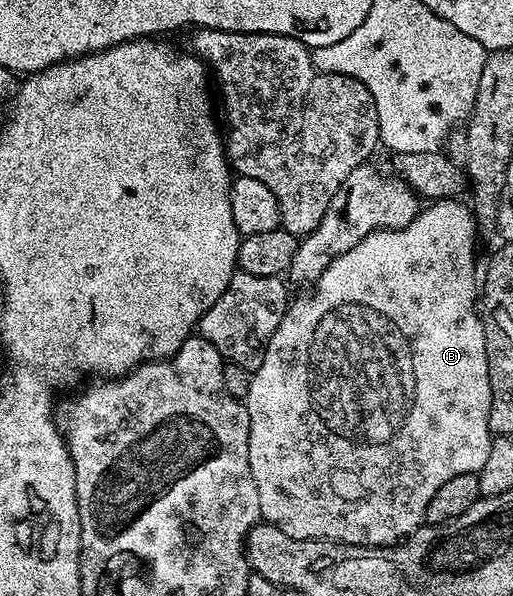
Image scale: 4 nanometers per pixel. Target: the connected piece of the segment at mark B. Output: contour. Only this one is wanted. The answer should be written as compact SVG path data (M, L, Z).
M445 198L445 199L443 199L443 200L437 200L437 201L435 201L435 202L432 202L432 203L429 203L429 204L428 204L428 205L427 205L427 206L424 206L424 207L421 207L421 209L420 209L420 211L419 211L419 212L417 212L417 213L416 213L416 216L415 216L415 218L413 218L413 219L412 219L412 220L411 220L411 221L410 221L410 223L409 223L409 224L408 224L408 225L406 225L406 226L405 226L405 228L381 228L381 229L380 229L380 231L379 231L379 232L371 232L371 233L369 233L369 235L368 235L368 236L366 236L366 237L364 237L364 238L362 238L362 240L361 240L361 241L360 241L360 242L358 242L358 244L357 244L357 245L356 245L356 246L350 246L350 248L349 248L349 249L348 249L348 250L346 250L346 251L345 251L345 252L344 252L344 253L342 253L342 254L341 254L341 255L340 255L340 256L335 256L335 258L334 258L334 259L333 259L333 260L332 260L332 261L331 261L331 262L330 262L330 263L328 263L328 265L327 265L327 266L326 266L326 268L325 268L325 269L324 269L324 270L322 270L322 272L321 272L321 274L320 274L320 276L319 276L319 277L318 277L318 278L317 278L317 280L315 280L315 282L314 282L314 287L313 287L313 288L312 288L312 289L311 289L311 291L312 291L312 290L313 290L313 292L312 292L312 293L310 293L310 294L309 294L309 296L304 296L304 297L302 297L302 298L301 298L301 300L296 300L296 299L293 299L293 300L292 300L292 301L291 301L291 303L289 303L289 306L288 306L288 308L287 308L287 309L286 309L286 310L285 310L285 311L284 311L284 317L283 317L283 318L282 318L282 322L278 322L278 330L274 330L274 334L273 334L273 335L272 335L272 337L270 337L270 338L269 338L269 340L268 340L268 345L266 345L266 346L265 346L265 347L264 347L264 350L263 350L263 353L262 353L262 355L261 355L261 356L260 356L260 357L259 357L259 360L258 360L258 363L257 363L257 364L256 364L256 365L255 365L255 368L256 368L256 367L257 367L257 368L256 368L256 370L255 370L255 368L254 368L254 371L253 371L253 372L252 372L252 373L251 373L251 380L250 380L250 382L249 382L249 392L248 392L248 395L247 395L247 397L246 397L246 403L247 403L247 406L248 406L248 413L249 413L249 414L250 414L250 434L249 434L249 435L248 435L248 449L249 449L249 450L250 450L250 474L254 474L254 486L258 486L258 502L259 502L259 503L260 503L260 515L261 515L261 517L263 517L263 519L264 519L264 520L265 520L265 521L267 521L267 523L269 523L269 524L273 524L273 525L274 525L274 526L278 526L278 530L282 530L282 534L286 534L286 535L287 535L287 536L289 536L289 537L290 537L290 538L302 538L302 539L303 539L303 540L337 540L337 542L339 542L339 543L340 543L340 544L357 544L357 545L358 545L358 546L362 546L362 547L363 547L363 548L387 548L387 547L389 547L389 546L391 546L391 545L393 545L393 544L395 544L395 543L397 543L397 542L399 542L399 541L401 541L401 540L403 540L403 539L405 539L405 538L407 538L407 537L409 537L409 536L411 536L411 535L412 535L412 533L413 533L413 532L415 532L415 531L416 531L416 529L417 529L417 528L419 528L419 527L421 527L421 525L423 525L423 524L424 524L424 523L425 523L425 518L424 518L424 515L425 515L425 514L426 514L426 510L427 510L427 509L428 509L428 507L429 507L429 506L430 506L430 498L434 498L434 494L435 494L435 493L436 493L436 491L437 491L437 490L438 490L438 486L442 486L442 482L450 482L450 478L458 478L458 474L466 474L466 473L467 473L467 472L474 472L474 473L477 473L477 474L479 474L479 472L480 472L480 471L481 471L481 470L482 470L482 466L486 466L486 454L490 454L490 446L491 446L491 445L492 445L492 437L493 437L493 435L494 435L494 433L493 433L493 431L492 431L492 429L491 429L491 428L489 428L489 427L488 427L488 415L489 415L489 414L490 414L490 398L491 398L491 397L492 397L492 395L491 395L491 394L490 394L490 374L489 374L489 373L488 373L488 359L487 359L487 358L486 358L486 334L485 334L485 333L484 333L484 322L483 322L483 320L481 320L481 318L480 318L480 314L479 314L479 311L478 311L478 268L477 268L477 272L476 272L476 232L477 232L477 233L478 233L478 225L477 225L477 223L476 223L476 218L475 218L475 216L473 216L473 215L472 215L472 209L471 209L471 207L469 207L469 205L468 205L468 204L467 204L467 203L464 203L464 204L459 204L459 203L460 203L460 202L461 202L461 201L460 201L460 200L459 200L459 199L456 199L456 198Z

